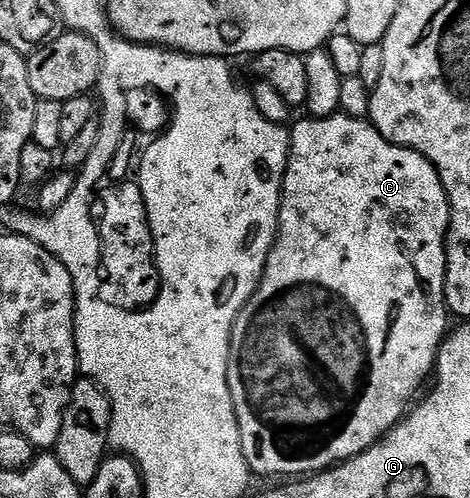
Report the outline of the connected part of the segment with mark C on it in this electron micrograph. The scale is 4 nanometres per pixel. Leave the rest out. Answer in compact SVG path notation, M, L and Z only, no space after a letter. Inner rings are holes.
M338 111L331 117L306 116L304 120L299 122L297 126L294 124L289 129L289 162L285 168L285 178L281 184L281 210L277 216L277 239L273 242L273 249L265 264L265 274L261 276L261 282L255 291L255 295L251 295L251 299L235 319L231 331L231 347L229 348L229 362L227 363L227 383L231 387L231 399L239 423L243 455L254 474L262 473L265 477L281 477L277 479L297 479L302 475L312 475L322 473L325 469L332 469L333 466L340 465L342 461L350 461L353 457L358 457L360 453L371 448L376 441L380 441L385 434L390 433L397 422L406 416L407 410L414 400L412 397L420 391L421 384L425 380L427 380L426 382L430 380L437 364L437 352L441 350L441 342L447 336L445 328L448 327L449 321L451 322L451 314L445 307L445 243L449 231L449 200L447 199L447 191L439 179L439 171L435 171L435 167L427 158L419 155L419 151L383 139L383 135L379 135L377 128L368 119L348 117L345 113Z

